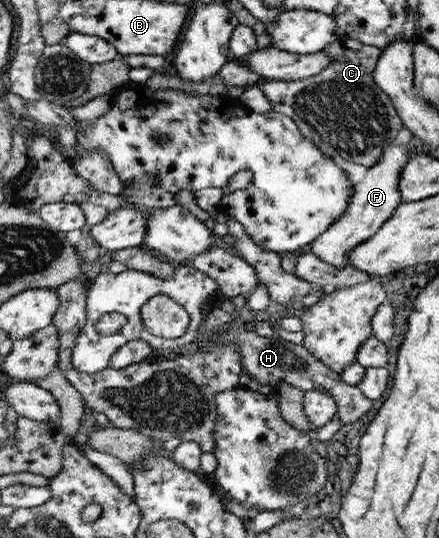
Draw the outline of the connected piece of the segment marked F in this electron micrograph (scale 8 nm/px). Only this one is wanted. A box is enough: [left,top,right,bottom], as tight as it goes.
[307,143,410,271]

